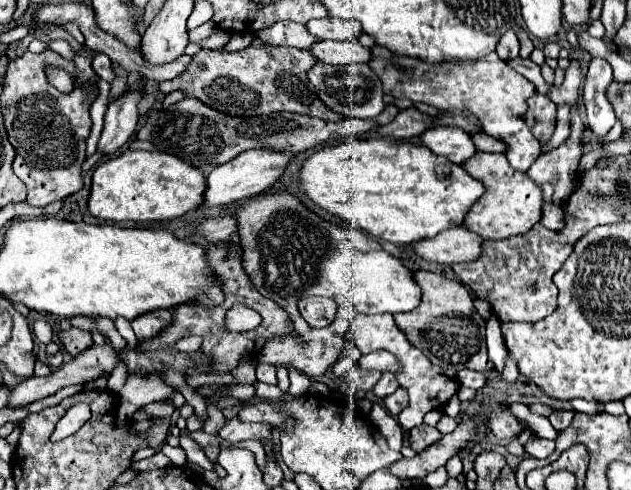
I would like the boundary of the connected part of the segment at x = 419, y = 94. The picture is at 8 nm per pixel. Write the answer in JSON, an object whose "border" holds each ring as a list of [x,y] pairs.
{"border":[[[374,45],[372,63],[368,65],[382,79],[386,95],[392,95],[396,99],[422,101],[442,111],[446,109],[470,111],[482,123],[482,131],[486,135],[508,145],[506,157],[516,171],[526,173],[540,157],[540,143],[534,137],[532,127],[524,119],[524,113],[528,111],[526,101],[536,93],[536,87],[524,75],[514,71],[506,61],[502,61],[496,53],[486,55],[474,65],[454,65],[454,63],[428,65],[416,57],[394,57],[388,49]]]}

